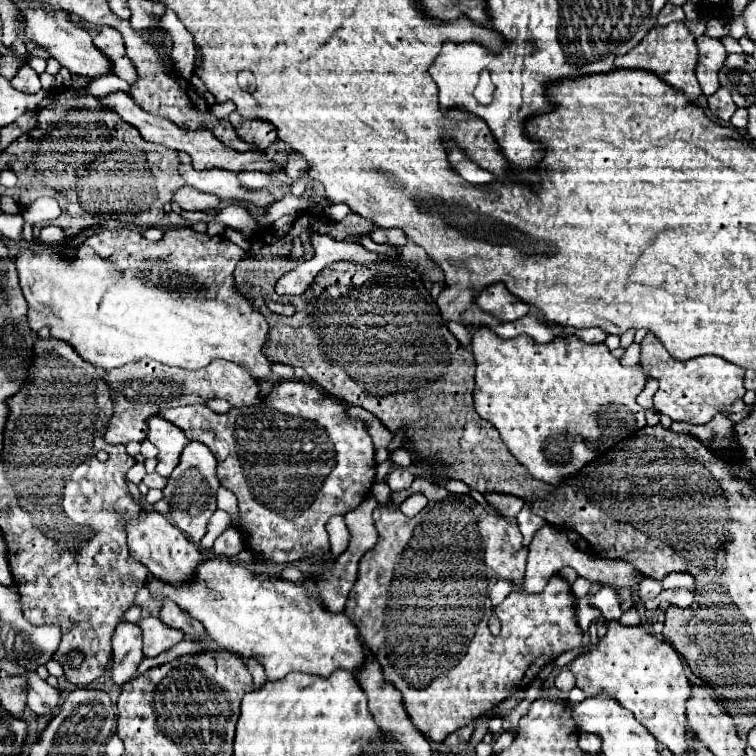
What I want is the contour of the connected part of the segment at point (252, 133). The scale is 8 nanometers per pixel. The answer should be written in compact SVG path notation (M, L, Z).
M232 111L228 119L244 141L254 143L262 151L268 149L270 143L276 139L276 131L274 131L272 123L266 123L262 119L242 119L242 115L238 115L238 111Z

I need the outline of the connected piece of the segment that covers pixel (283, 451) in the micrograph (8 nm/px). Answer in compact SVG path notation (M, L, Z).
M298 379L276 383L270 395L252 407L232 407L228 413L220 415L210 411L204 403L196 403L160 409L160 417L172 421L188 439L204 443L214 453L220 483L238 497L242 515L238 529L244 535L246 549L274 563L290 563L308 555L326 553L330 549L324 529L326 521L332 515L346 515L356 509L374 483L374 445L364 423L346 417L346 405L340 399Z

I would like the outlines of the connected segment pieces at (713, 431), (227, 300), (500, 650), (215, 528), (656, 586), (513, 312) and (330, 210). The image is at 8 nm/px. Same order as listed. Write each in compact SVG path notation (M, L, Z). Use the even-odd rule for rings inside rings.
M718 413L706 425L690 425L690 423L682 423L682 421L674 421L670 429L676 433L692 433L706 447L710 447L718 453L730 453L736 447L732 427L734 427L734 423L730 419L726 419L722 413Z
M180 227L180 229L166 231L160 241L152 243L152 241L146 241L138 231L130 231L130 229L108 231L106 229L106 231L94 233L90 237L84 237L82 243L76 249L74 259L66 259L66 255L58 255L58 247L60 247L58 243L46 245L46 247L40 247L40 249L20 247L18 255L14 257L14 265L16 265L18 277L20 277L20 287L24 291L26 301L28 301L28 321L30 321L30 327L34 331L38 331L42 327L48 327L52 331L54 339L62 339L64 343L70 343L74 347L74 351L78 351L78 355L82 355L82 359L86 359L94 367L102 369L104 373L108 373L110 369L122 367L126 363L136 363L140 359L154 359L158 363L164 363L164 365L170 365L170 367L182 367L182 369L190 369L190 371L198 371L202 367L208 367L210 361L214 361L214 359L226 359L226 361L234 361L234 363L242 365L258 381L268 381L270 379L274 363L262 351L266 341L268 341L270 325L266 323L264 315L258 309L254 309L252 303L238 291L238 287L234 283L234 267L236 267L236 261L240 257L246 257L246 251L242 251L238 245L234 245L226 237L210 237L210 235L204 235L204 233L196 233L188 227Z
M422 477L416 479L410 489L392 493L392 501L392 509L374 509L374 523L380 537L374 549L370 549L360 561L358 581L346 601L346 615L360 629L364 645L374 651L384 679L394 683L394 687L402 693L402 705L406 707L414 727L418 727L418 731L430 741L440 743L446 735L472 723L484 711L512 697L520 689L520 683L522 689L528 687L552 657L582 645L582 635L576 627L576 599L570 585L558 575L548 581L544 593L526 595L520 591L528 549L522 545L516 519L488 515L472 497L454 495L442 485ZM410 493L422 493L428 497L428 505L412 519L398 509ZM448 545L474 547L474 555L428 555L430 551L444 549ZM500 579L510 581L516 587L514 593L500 605L492 605L490 591L486 591L486 587L488 583L496 583ZM492 617L498 617L502 625L498 635L492 635L488 629Z
M212 517L210 523L208 523L208 531L206 531L206 535L202 537L200 545L202 545L204 549L212 549L212 543L216 541L216 537L218 537L224 529L228 529L228 517Z
M644 579L638 585L638 595L642 599L654 599L660 591L662 591L662 583L660 581L654 581L654 579Z
M494 283L490 287L486 287L478 299L476 305L484 311L490 313L492 317L496 317L498 321L516 321L520 317L524 317L528 313L528 305L524 301L520 301L518 297L514 297L504 283Z
M335 204L324 209L324 214L333 221L341 221L350 212L350 208L346 204Z

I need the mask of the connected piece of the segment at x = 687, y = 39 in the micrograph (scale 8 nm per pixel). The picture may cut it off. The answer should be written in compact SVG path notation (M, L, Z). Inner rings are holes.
M668 23L664 27L652 27L644 39L628 51L624 57L616 57L614 67L626 67L626 69L648 69L654 71L660 79L670 83L672 87L684 91L690 101L694 101L702 91L696 79L696 59L698 59L698 49L696 49L696 37L684 27L684 23Z

